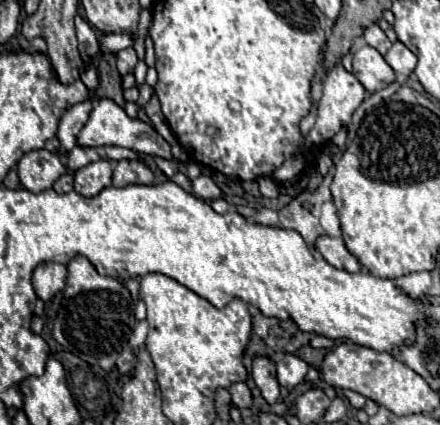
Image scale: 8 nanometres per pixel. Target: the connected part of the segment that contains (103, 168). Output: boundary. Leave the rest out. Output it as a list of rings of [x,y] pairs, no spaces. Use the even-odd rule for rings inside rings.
[[[105,160],[91,162],[75,172],[73,188],[77,194],[81,194],[85,198],[97,196],[103,188],[107,188],[111,184],[111,174],[113,174],[113,170],[111,170],[109,162],[105,162]]]

